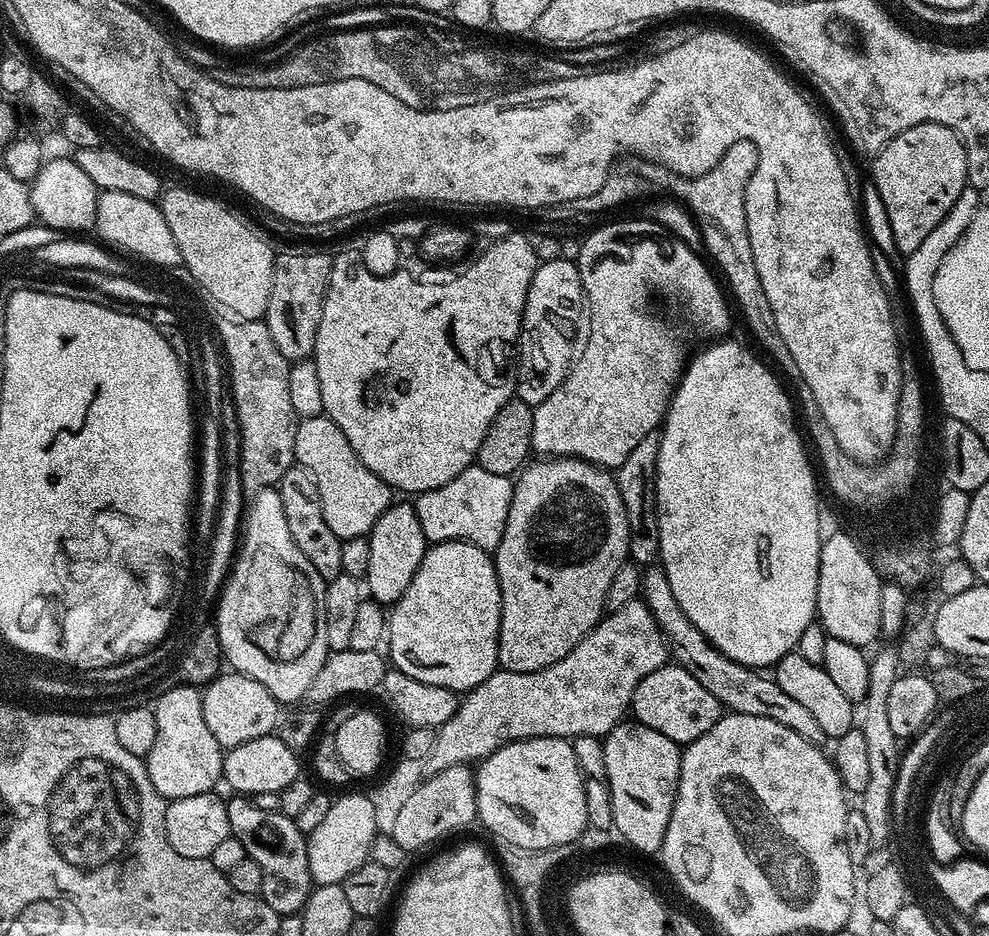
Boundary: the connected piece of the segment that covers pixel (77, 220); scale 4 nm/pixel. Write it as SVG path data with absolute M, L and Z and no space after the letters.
M49 159L40 168L40 172L35 180L30 184L32 190L32 205L36 211L35 219L39 221L45 228L55 228L61 234L84 234L89 230L95 229L96 211L98 210L98 202L100 201L100 192L94 186L94 182L90 182L89 176L83 172L82 166L78 166L75 159L68 160L52 160Z

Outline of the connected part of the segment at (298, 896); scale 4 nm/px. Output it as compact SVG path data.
M233 795L227 799L226 806L227 817L230 819L230 834L238 838L249 859L261 867L261 899L280 917L302 912L314 887L306 834L298 830L293 817L281 811L259 810L251 797Z

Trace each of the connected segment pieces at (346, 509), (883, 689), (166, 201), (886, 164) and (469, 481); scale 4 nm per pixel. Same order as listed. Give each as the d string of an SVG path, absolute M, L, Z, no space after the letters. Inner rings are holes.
M315 416L300 420L294 432L295 463L300 464L318 482L318 494L322 498L322 515L326 517L326 526L338 534L342 541L359 536L367 536L374 522L386 514L394 502L393 489L374 470L370 470L354 454L354 446L346 442L346 434L328 416Z
M884 647L876 656L872 656L869 664L870 668L870 686L864 699L864 712L862 708L862 717L860 727L865 735L866 747L869 756L869 781L868 788L860 794L862 804L858 810L863 814L866 820L866 826L869 827L871 846L874 850L880 850L889 845L893 833L892 815L892 792L895 788L895 782L900 770L902 759L902 750L900 741L890 727L890 721L887 718L887 695L900 674L898 664L901 665L899 647ZM900 747L900 750L899 748ZM890 838L890 839L889 839Z
M165 187L158 203L170 234L174 234L183 267L188 268L217 305L232 311L236 315L233 317L240 320L264 320L268 315L276 261L271 242L222 201L203 196L192 188Z
M919 124L902 130L881 152L875 153L872 180L892 231L892 240L904 258L911 256L950 214L958 194L969 187L966 150L962 142L941 124Z
M473 466L462 470L458 478L450 478L446 486L426 490L415 497L414 507L418 522L422 522L422 534L429 545L447 540L461 540L478 546L486 553L495 553L498 542L506 530L506 518L510 514L513 481L502 474L490 474Z

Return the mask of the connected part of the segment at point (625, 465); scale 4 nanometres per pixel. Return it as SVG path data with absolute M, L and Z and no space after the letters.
M653 434L646 438L642 438L642 442L638 442L638 446L634 446L634 450L630 450L626 462L622 462L622 466L615 469L614 472L616 485L622 494L622 506L626 506L626 518L628 519L628 525L630 526L628 559L641 566L655 565L660 558L660 535L658 534L658 526L656 525L656 482L654 479L659 445L659 435Z

